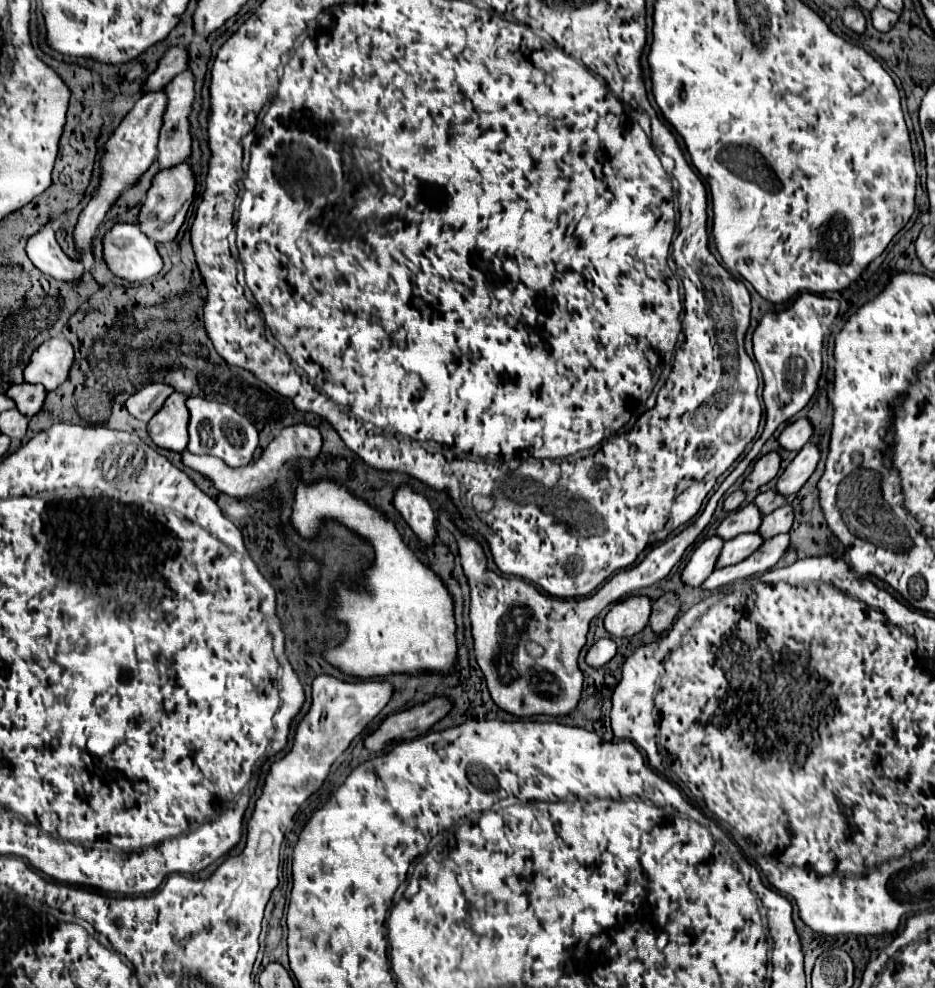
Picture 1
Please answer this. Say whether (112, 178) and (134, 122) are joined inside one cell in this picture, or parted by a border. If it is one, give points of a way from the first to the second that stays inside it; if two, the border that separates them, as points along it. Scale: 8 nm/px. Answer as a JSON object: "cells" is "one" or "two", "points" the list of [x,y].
{"cells":"one","points":[[120,133]]}

